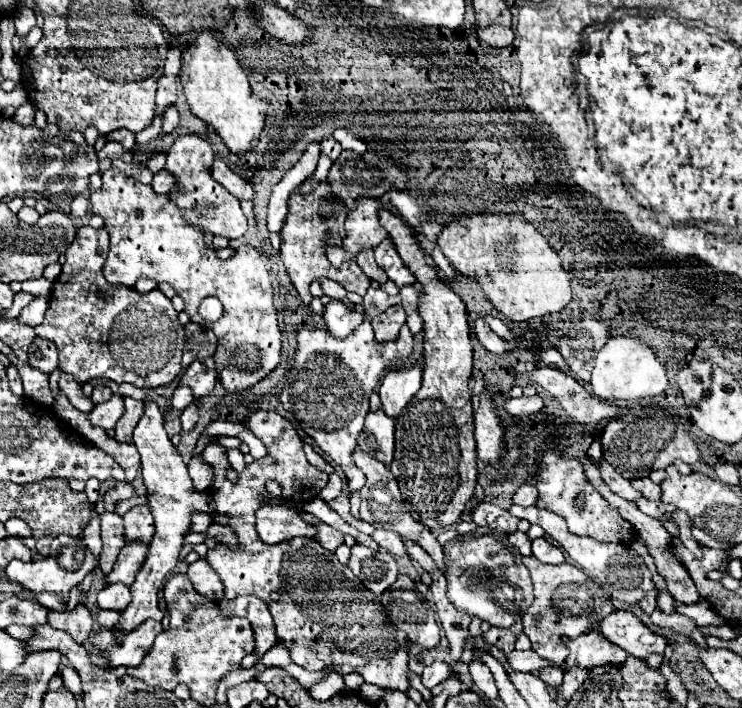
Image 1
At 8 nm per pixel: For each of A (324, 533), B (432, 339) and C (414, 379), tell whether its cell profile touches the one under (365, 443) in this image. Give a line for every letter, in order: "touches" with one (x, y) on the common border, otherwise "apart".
A: apart
B: touches (394, 441)
C: touches (387, 413)

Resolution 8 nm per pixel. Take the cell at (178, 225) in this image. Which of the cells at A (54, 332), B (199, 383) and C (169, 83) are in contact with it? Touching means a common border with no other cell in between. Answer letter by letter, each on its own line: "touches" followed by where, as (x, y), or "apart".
A: touches (104, 262)
B: touches (216, 368)
C: apart

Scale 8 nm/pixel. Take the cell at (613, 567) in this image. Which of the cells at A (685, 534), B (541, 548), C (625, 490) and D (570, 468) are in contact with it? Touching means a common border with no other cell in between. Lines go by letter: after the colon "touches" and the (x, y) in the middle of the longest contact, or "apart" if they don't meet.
A: apart
B: touches (558, 546)
C: apart
D: touches (574, 532)

